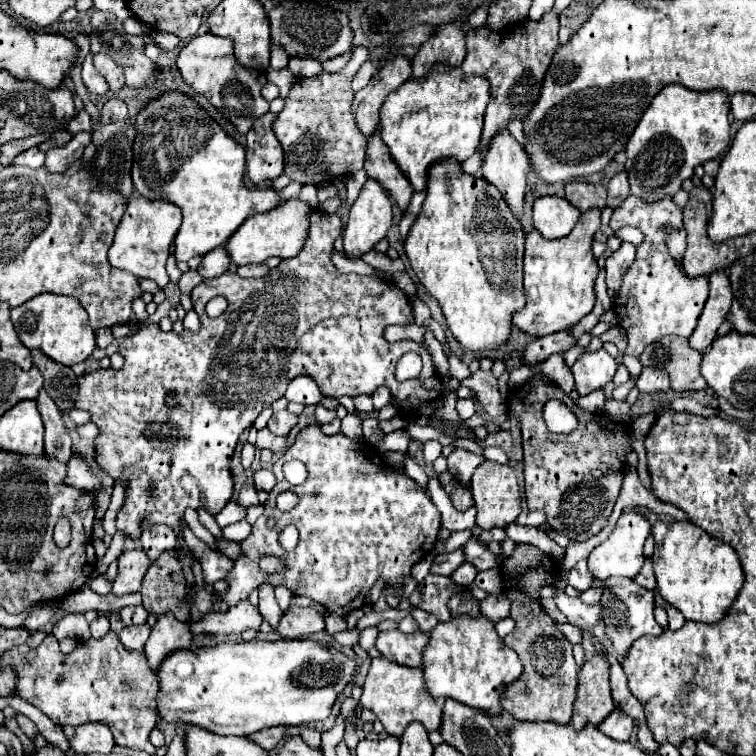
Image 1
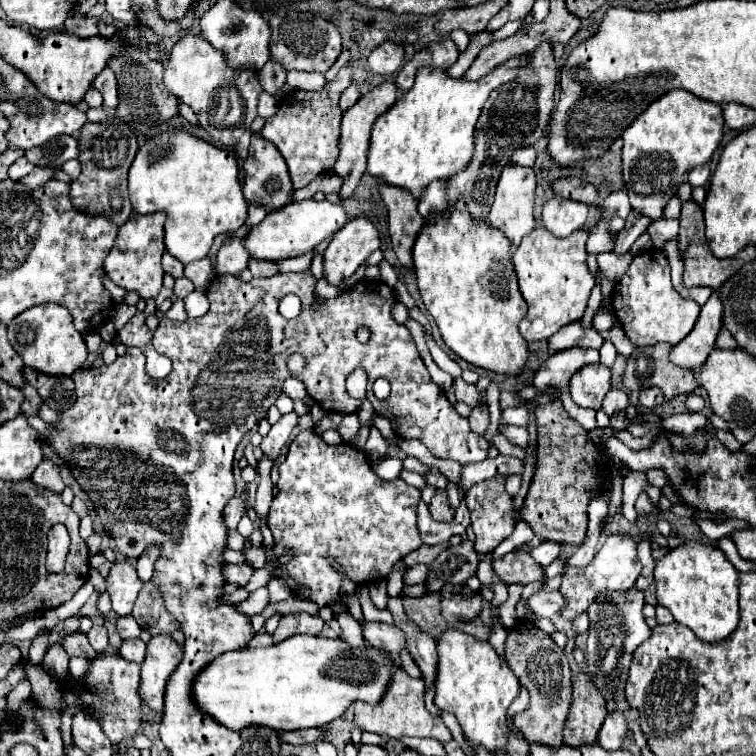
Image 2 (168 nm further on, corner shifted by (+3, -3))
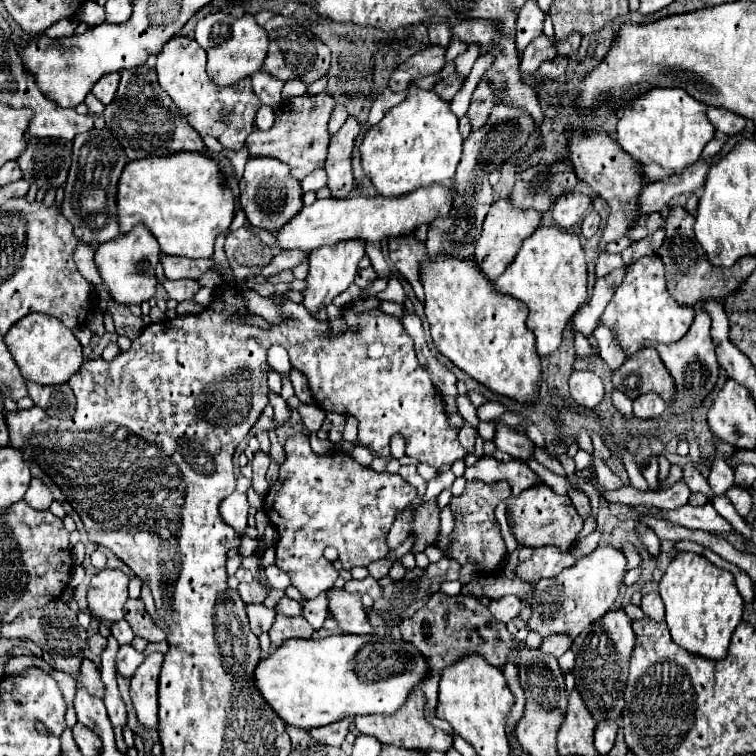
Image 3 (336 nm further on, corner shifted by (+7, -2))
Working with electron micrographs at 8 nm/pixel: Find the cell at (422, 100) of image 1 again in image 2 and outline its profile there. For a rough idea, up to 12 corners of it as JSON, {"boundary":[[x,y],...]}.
{"boundary":[[531,54],[477,82],[421,68],[373,124],[369,174],[421,198],[473,156],[495,88]]}

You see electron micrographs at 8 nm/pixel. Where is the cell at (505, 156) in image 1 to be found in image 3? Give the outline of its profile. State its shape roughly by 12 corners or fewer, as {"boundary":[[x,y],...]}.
{"boundary":[[497,199],[475,259],[495,281],[541,223],[539,211]]}

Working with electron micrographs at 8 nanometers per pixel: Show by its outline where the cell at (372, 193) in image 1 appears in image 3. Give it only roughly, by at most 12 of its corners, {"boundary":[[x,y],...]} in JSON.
{"boundary":[[361,239],[309,253],[305,307],[329,305],[355,279]]}

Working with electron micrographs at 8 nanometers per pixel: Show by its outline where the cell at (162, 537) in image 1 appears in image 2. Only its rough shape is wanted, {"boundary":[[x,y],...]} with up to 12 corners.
{"boundary":[[157,546],[147,548],[137,560],[141,582],[149,582],[159,556]]}

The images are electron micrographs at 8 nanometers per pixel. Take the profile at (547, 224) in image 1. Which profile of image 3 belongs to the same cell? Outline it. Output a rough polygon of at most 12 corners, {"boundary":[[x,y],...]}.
{"boundary":[[565,193],[553,205],[561,229],[579,223],[591,205],[583,193]]}

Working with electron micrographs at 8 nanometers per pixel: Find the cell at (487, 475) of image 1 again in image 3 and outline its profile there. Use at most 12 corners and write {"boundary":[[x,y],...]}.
{"boundary":[[467,481],[451,497],[449,557],[493,573],[507,555],[495,507],[505,481]]}

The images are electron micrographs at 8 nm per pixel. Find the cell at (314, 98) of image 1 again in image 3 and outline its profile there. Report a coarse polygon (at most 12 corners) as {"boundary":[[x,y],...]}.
{"boundary":[[331,93],[281,105],[255,129],[253,157],[275,157],[295,179],[325,167]]}

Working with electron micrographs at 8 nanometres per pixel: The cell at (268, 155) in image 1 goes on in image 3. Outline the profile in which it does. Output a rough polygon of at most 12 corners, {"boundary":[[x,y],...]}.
{"boundary":[[249,157],[239,181],[247,221],[277,231],[297,211],[299,181],[279,159]]}

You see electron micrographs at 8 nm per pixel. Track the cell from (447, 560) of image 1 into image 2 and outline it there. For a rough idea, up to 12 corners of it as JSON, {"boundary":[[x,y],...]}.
{"boundary":[[425,564],[405,570],[405,584],[423,584],[427,576]]}

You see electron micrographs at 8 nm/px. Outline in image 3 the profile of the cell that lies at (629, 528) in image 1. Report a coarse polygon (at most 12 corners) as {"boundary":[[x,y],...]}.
{"boundary":[[605,545],[541,579],[527,629],[577,637],[605,615],[627,559]]}

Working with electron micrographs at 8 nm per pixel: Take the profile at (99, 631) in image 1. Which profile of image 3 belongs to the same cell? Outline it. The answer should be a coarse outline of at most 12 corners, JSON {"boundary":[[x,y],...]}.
{"boundary":[[95,633],[89,637],[89,649],[93,655],[101,655],[107,639]]}

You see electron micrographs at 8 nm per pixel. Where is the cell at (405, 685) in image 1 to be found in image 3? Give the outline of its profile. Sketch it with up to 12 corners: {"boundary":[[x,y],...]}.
{"boundary":[[419,687],[393,715],[357,715],[361,735],[405,749],[451,749],[427,723]]}

